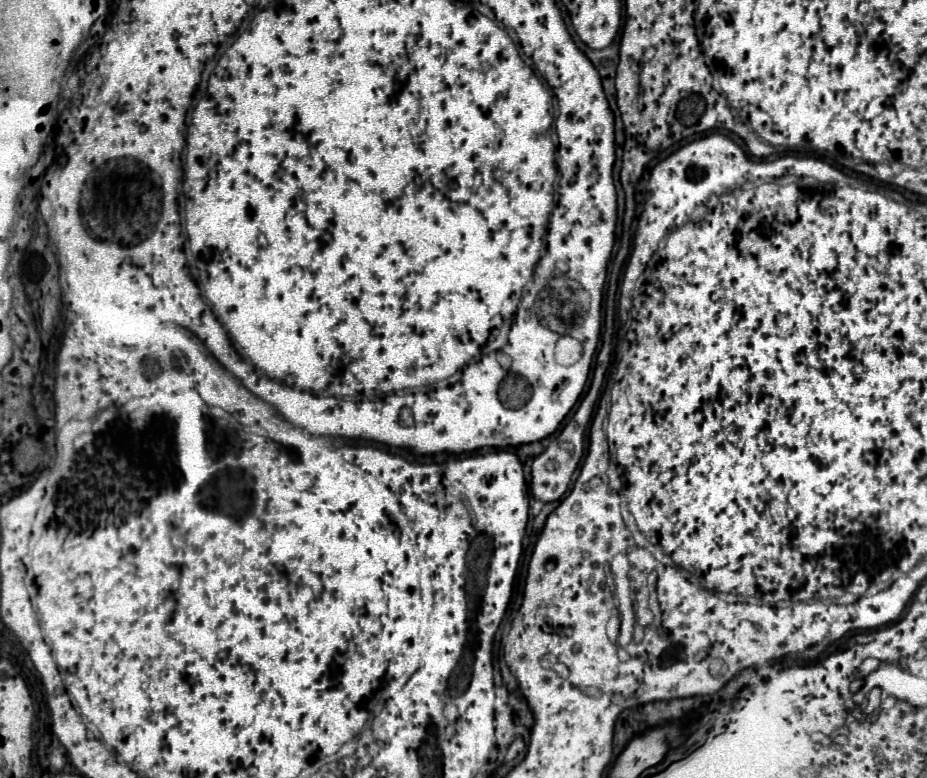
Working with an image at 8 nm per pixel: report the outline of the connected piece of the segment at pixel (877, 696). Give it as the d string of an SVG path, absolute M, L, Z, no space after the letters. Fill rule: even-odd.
M874 688L867 697L866 706L864 707L863 714L871 714L881 705L881 689Z

